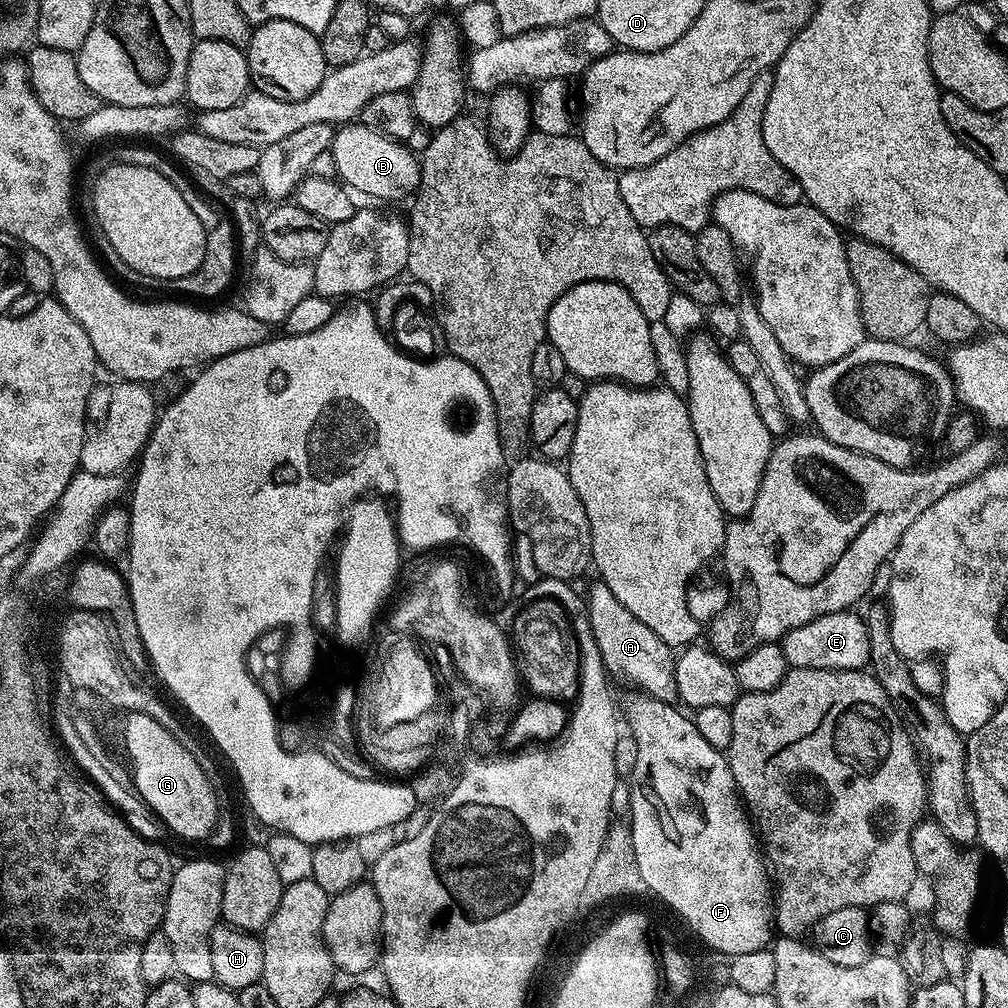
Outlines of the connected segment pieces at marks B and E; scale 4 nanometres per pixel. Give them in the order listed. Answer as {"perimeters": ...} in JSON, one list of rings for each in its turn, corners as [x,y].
{"perimeters":[[[[349,122],[335,129],[331,151],[336,165],[336,176],[353,193],[361,192],[364,196],[373,196],[373,201],[384,202],[380,200],[404,200],[415,193],[420,186],[420,160],[417,153],[408,149],[407,143],[399,140],[391,140],[374,130],[370,130],[366,125],[359,122]]],[[[845,610],[826,614],[798,626],[784,635],[782,647],[786,662],[794,668],[817,668],[818,670],[860,670],[868,664],[870,642],[868,625],[863,619],[855,616],[855,611]]]]}

